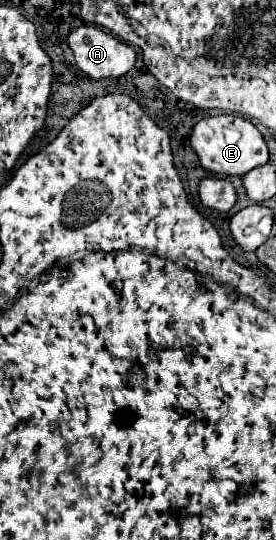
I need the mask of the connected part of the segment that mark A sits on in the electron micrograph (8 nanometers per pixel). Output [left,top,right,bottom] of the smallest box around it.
[68,25,136,79]

